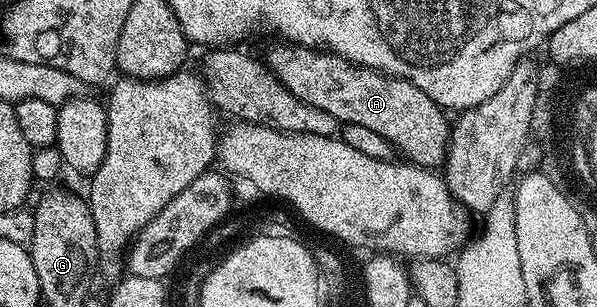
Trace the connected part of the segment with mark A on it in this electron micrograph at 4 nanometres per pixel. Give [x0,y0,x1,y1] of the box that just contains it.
[266,44,450,168]

